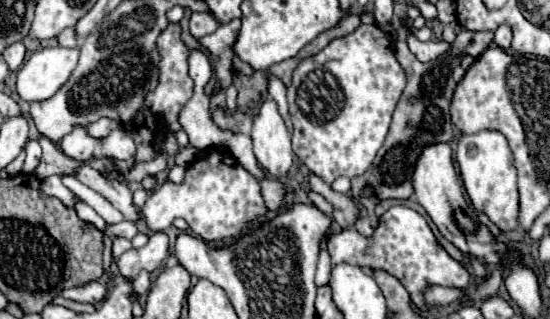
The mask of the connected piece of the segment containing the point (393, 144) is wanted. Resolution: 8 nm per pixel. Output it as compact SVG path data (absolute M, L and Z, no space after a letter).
M463 28L457 34L457 40L453 42L453 50L439 56L433 62L419 62L417 56L407 48L405 40L399 40L395 44L395 56L401 62L403 70L407 72L409 82L393 112L393 122L385 138L385 144L377 152L367 172L351 180L351 196L355 202L365 206L367 212L371 212L381 200L387 200L387 198L407 200L413 194L413 170L423 148L453 140L449 104L455 92L455 82L451 78L451 72L465 54L471 54L477 58L487 46L491 46L491 42L493 42L493 32L471 32Z

